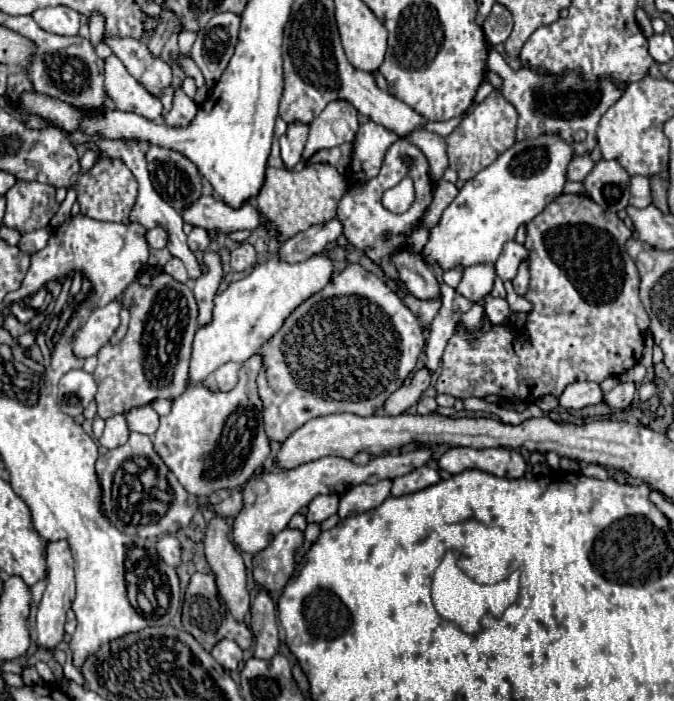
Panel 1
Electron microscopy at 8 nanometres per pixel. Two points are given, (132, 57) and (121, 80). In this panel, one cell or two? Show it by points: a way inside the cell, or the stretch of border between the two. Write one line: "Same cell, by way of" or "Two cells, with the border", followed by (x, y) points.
Two cells, with the border (113, 53), (120, 58), (124, 66), (126, 66), (126, 70), (152, 96), (161, 99)

